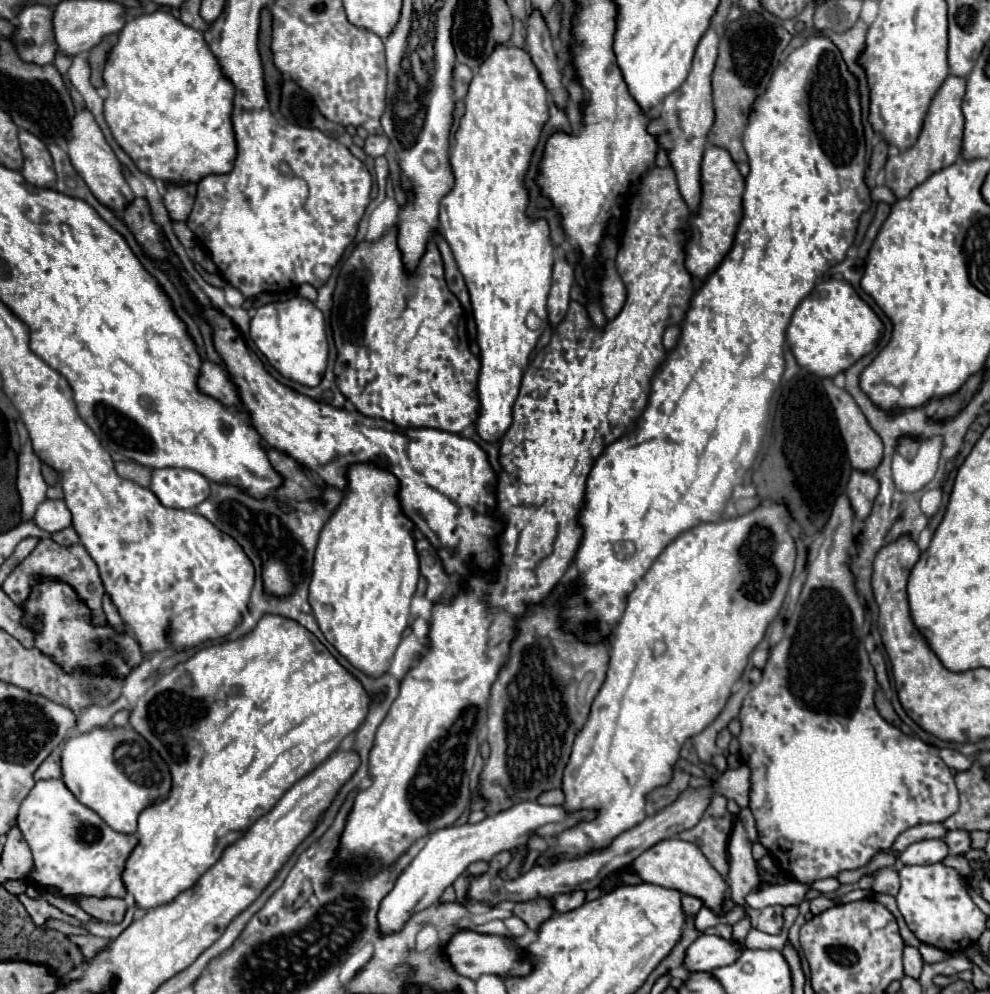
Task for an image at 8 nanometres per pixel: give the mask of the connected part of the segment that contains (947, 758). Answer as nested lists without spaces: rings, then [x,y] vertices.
[[[942,748],[942,750],[940,750],[940,758],[942,758],[950,768],[954,768],[954,770],[958,770],[958,772],[968,770],[970,764],[972,764],[972,760],[970,760],[968,756],[964,756],[964,754],[956,752],[956,750],[950,750],[950,748]]]

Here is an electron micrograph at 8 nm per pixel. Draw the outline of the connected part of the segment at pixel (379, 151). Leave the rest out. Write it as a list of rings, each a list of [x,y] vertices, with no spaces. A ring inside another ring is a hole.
[[[368,136],[366,138],[366,144],[364,144],[364,152],[372,158],[378,158],[378,156],[384,156],[388,148],[388,138],[386,136]]]

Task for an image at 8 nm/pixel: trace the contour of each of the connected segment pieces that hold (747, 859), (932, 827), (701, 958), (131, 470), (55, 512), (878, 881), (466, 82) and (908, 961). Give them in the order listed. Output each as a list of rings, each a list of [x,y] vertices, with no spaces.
[[[742,808],[736,816],[734,830],[728,842],[728,856],[730,856],[730,872],[728,882],[732,888],[732,900],[736,904],[744,904],[744,896],[748,892],[758,890],[758,868],[752,858],[752,844],[758,840],[756,822],[748,808]]]
[[[918,824],[918,826],[912,826],[912,828],[908,828],[906,832],[902,832],[902,834],[896,838],[892,850],[904,852],[904,850],[906,850],[910,844],[914,844],[914,842],[928,840],[928,838],[942,838],[942,836],[946,836],[946,832],[948,832],[948,830],[944,828],[944,824]]]
[[[700,934],[686,950],[684,968],[688,972],[712,972],[714,968],[732,964],[740,952],[742,948],[730,940]]]
[[[116,462],[116,472],[126,478],[132,480],[144,488],[150,486],[150,478],[152,478],[152,470],[146,466],[140,466],[136,462]]]
[[[46,500],[38,506],[34,522],[38,528],[46,530],[48,534],[54,534],[62,528],[68,528],[72,524],[72,518],[64,500]]]
[[[884,868],[884,870],[878,870],[872,876],[874,876],[874,886],[872,886],[874,892],[882,892],[882,894],[890,894],[890,896],[898,894],[900,880],[898,880],[898,872],[896,870]]]
[[[456,64],[454,68],[454,96],[456,100],[462,100],[466,96],[466,88],[470,86],[472,80],[472,70],[464,64]]]
[[[904,946],[904,972],[906,972],[906,976],[918,978],[922,972],[922,966],[924,966],[924,960],[922,960],[920,950],[914,946]]]

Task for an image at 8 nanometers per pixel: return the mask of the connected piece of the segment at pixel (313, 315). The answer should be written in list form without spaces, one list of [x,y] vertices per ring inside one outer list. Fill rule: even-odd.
[[[294,296],[286,302],[272,302],[258,308],[250,324],[250,336],[268,362],[284,376],[304,386],[318,386],[328,360],[328,340],[324,332],[324,316],[314,302]]]

